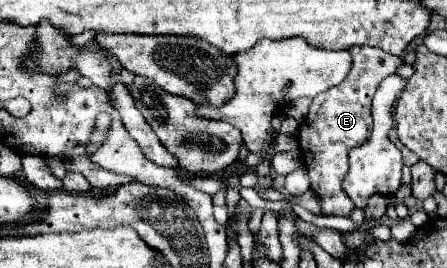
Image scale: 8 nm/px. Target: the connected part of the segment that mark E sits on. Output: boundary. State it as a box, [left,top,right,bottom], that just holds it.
[297,47,403,217]

